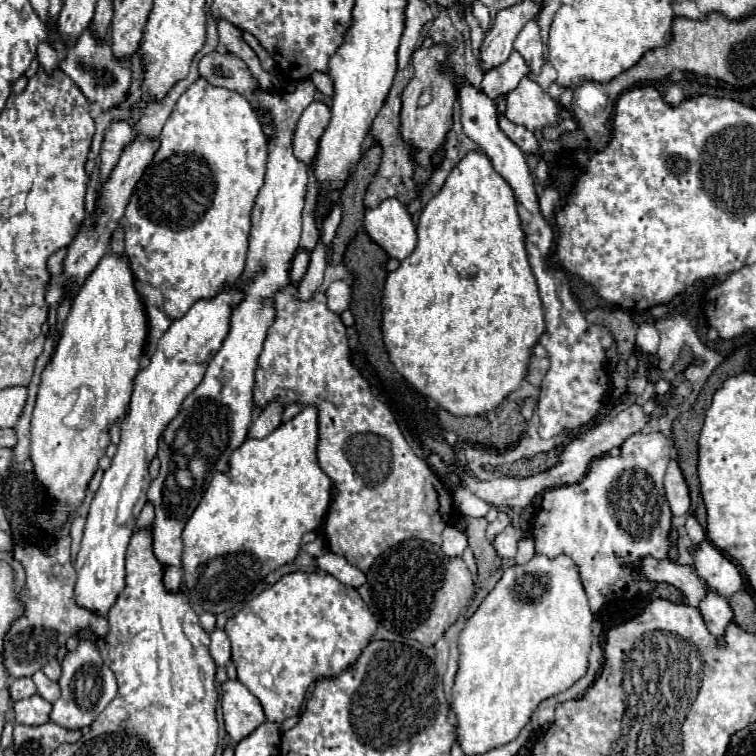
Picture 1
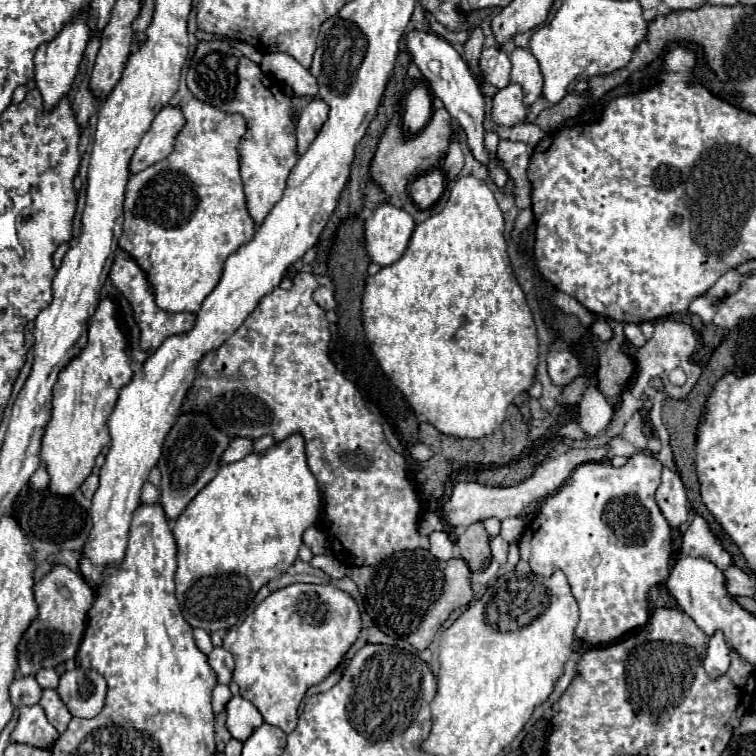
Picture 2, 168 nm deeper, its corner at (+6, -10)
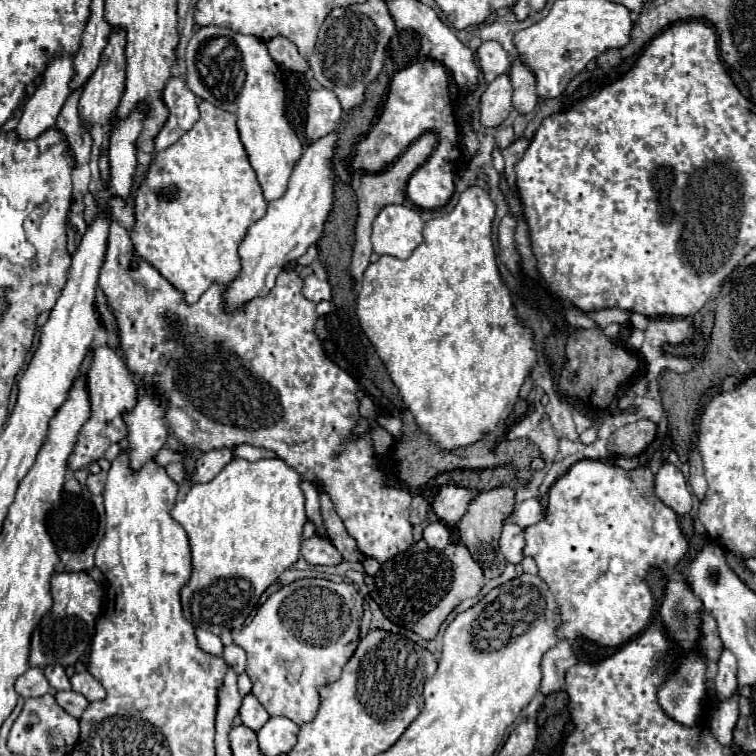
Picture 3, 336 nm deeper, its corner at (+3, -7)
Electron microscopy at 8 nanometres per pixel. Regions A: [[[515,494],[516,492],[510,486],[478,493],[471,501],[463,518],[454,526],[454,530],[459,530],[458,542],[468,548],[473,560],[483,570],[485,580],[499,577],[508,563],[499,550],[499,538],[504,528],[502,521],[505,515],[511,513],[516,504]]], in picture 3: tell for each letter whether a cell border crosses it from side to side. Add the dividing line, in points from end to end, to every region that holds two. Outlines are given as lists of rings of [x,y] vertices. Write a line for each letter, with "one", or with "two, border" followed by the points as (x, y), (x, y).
A: one

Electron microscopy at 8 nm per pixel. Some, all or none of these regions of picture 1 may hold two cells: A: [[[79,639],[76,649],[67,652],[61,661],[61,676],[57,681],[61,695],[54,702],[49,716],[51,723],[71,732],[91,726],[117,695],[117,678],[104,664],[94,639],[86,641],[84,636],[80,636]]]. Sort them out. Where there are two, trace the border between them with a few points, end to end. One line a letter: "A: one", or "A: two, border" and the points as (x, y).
A: one

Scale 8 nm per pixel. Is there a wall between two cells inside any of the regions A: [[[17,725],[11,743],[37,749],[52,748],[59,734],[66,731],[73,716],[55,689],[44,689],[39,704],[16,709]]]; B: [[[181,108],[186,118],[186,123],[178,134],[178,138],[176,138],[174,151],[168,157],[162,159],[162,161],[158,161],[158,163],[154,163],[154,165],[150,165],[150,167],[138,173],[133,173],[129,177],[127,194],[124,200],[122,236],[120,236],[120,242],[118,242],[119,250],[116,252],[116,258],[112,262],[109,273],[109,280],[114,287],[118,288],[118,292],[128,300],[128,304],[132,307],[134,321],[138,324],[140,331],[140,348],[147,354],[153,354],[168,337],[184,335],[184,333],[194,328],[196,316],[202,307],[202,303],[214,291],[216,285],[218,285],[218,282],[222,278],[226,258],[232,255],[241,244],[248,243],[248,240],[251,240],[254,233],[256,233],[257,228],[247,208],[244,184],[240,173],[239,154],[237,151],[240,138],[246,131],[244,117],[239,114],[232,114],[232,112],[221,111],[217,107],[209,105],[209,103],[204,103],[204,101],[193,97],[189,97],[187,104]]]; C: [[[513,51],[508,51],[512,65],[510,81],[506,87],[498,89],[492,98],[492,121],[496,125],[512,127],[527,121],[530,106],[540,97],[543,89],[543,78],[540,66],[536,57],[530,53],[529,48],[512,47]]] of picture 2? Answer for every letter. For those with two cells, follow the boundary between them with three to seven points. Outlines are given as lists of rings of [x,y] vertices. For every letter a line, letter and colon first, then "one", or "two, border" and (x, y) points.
A: two, border (39, 703), (47, 720), (59, 733)
B: two, border (119, 249), (125, 250), (143, 271), (154, 300), (162, 309), (196, 314)
C: two, border (511, 83), (515, 82), (520, 87), (523, 103), (529, 107)

